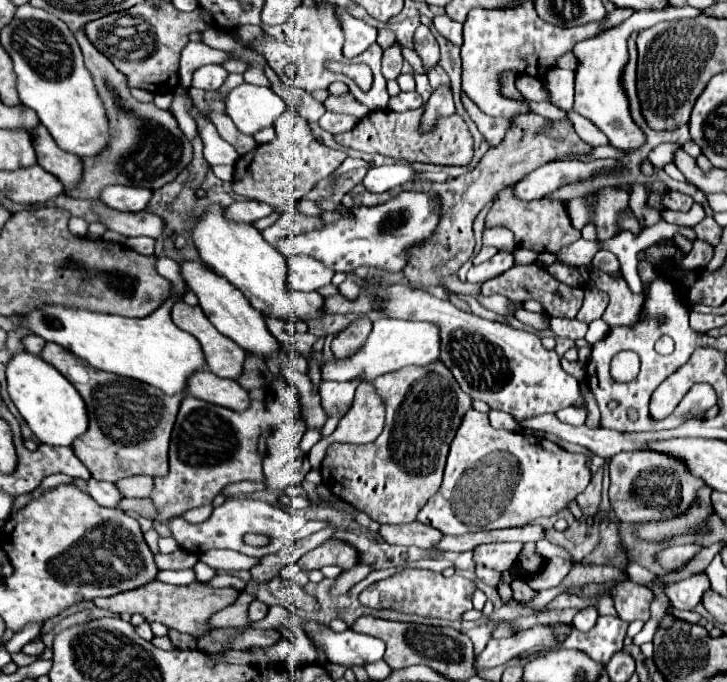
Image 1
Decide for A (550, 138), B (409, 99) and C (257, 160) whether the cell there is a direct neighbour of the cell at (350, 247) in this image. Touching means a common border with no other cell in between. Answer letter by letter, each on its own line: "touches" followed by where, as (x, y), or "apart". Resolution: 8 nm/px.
A: touches (436, 224)
B: apart
C: touches (298, 233)

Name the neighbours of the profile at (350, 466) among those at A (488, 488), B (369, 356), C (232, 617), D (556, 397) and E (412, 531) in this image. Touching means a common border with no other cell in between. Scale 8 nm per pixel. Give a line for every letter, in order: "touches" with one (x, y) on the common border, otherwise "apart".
A: touches (445, 464)
B: touches (402, 368)
C: apart
D: touches (454, 379)
E: touches (398, 523)

